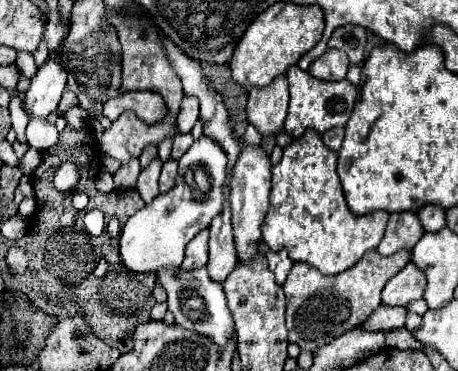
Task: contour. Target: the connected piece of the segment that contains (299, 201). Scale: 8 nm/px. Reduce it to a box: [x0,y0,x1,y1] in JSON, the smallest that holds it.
[263,129,389,275]

